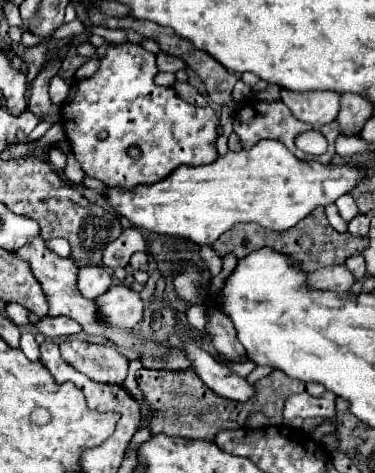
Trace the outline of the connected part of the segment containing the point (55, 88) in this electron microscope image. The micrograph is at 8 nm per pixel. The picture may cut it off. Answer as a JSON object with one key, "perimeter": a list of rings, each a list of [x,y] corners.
{"perimeter":[[[54,76],[50,82],[50,100],[54,104],[62,104],[66,96],[68,96],[68,84],[60,76]]]}

